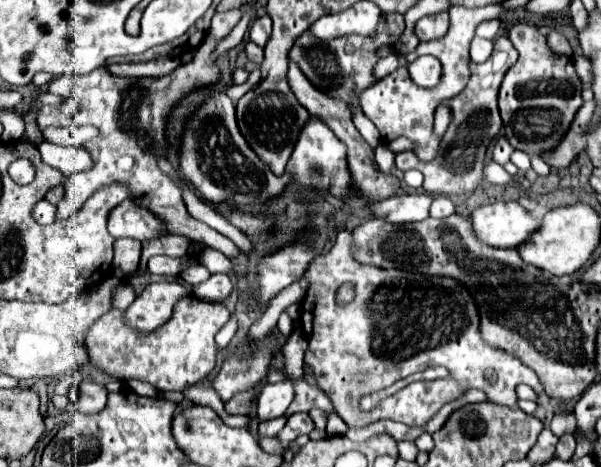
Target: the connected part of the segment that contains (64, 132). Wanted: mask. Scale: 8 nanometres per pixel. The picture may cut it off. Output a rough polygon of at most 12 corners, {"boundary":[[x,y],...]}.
{"boundary":[[46,127],[44,139],[80,145],[98,135],[94,127]]}

